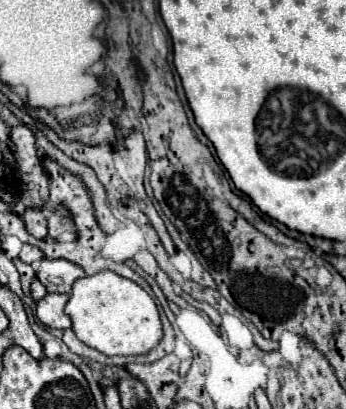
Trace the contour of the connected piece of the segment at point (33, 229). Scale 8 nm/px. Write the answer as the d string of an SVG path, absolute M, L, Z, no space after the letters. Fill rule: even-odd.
M29 208L23 216L27 230L35 236L35 238L45 238L47 236L47 218L43 214L43 210L39 208Z

